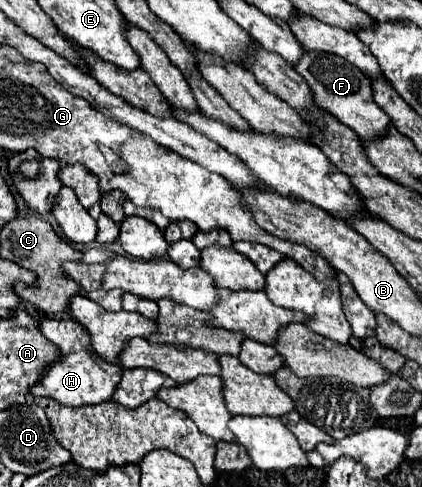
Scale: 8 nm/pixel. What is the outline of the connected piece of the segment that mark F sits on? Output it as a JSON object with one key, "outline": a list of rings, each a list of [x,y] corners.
{"outline":[[[305,51],[301,61],[295,65],[295,71],[305,77],[309,83],[315,103],[323,107],[327,113],[337,117],[341,123],[349,125],[361,141],[375,141],[379,137],[385,137],[391,125],[389,115],[375,103],[373,99],[373,89],[371,89],[371,79],[365,77],[355,65],[349,65],[345,59],[329,53],[313,53]]]}

